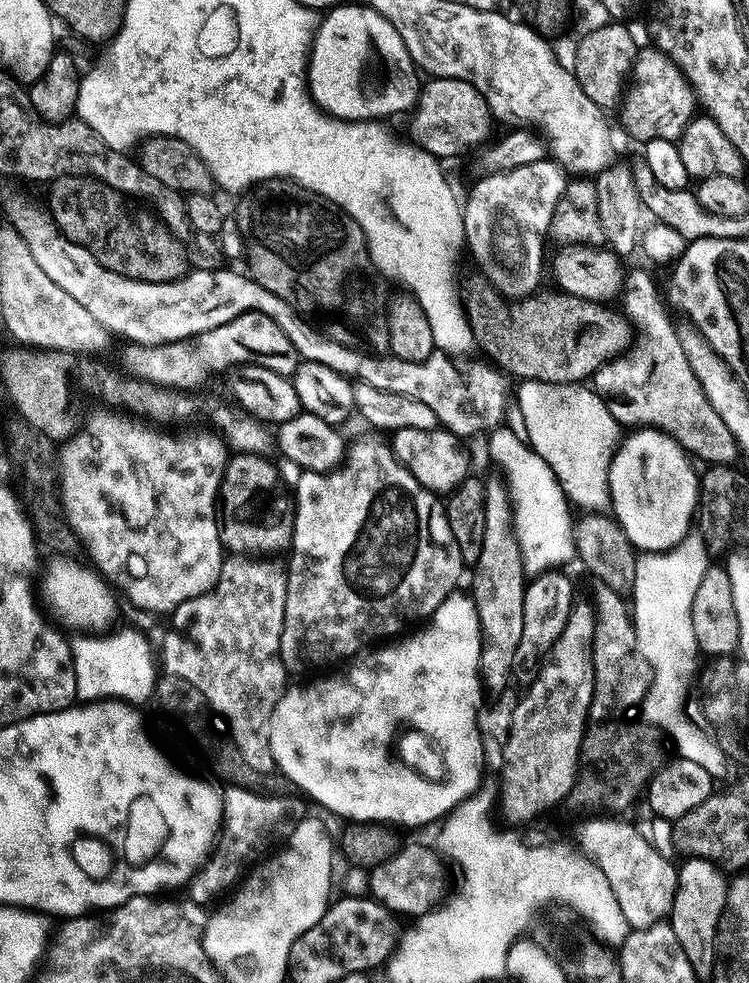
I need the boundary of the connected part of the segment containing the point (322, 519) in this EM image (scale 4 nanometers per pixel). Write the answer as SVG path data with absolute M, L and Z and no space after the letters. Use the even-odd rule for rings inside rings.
M383 435L360 436L356 441L349 443L346 455L342 463L329 472L299 473L296 480L296 492L294 491L294 523L292 526L292 546L287 557L286 575L288 577L288 589L286 590L286 614L282 626L282 638L280 639L280 657L289 673L304 672L307 668L320 668L323 664L336 664L347 661L349 658L365 651L373 642L383 641L385 638L396 638L405 631L407 624L415 620L427 621L442 606L446 597L457 591L460 575L466 571L466 565L462 554L458 550L458 542L454 542L454 534L450 530L450 522L446 511L446 504L437 493L429 488L423 488L410 474L407 466L400 463L392 445Z

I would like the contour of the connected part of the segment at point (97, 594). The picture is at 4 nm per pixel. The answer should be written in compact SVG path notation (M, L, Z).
M56 554L44 568L44 577L38 580L38 588L44 591L47 611L52 611L51 619L65 629L77 628L80 634L104 634L113 627L116 620L116 600L118 596L107 580L87 563L79 564L71 555Z

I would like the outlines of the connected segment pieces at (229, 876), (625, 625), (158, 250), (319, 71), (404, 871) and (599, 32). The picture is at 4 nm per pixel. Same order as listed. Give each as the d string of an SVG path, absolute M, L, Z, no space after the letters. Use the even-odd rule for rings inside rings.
M231 786L225 787L222 795L224 822L215 854L207 867L190 881L190 899L201 906L208 906L219 892L227 893L249 869L261 863L277 846L283 845L306 815L305 801L296 796L260 796L257 792Z
M593 583L591 607L594 609L596 618L596 629L594 630L594 642L592 643L592 661L594 662L594 694L592 705L588 711L593 721L618 720L627 717L627 712L632 712L641 707L644 695L652 681L652 667L642 654L636 651L636 625L632 623L632 614L625 597L610 590L610 586L602 583Z
M56 178L51 181L52 189L48 192L46 207L52 213L52 221L60 227L60 232L70 238L78 246L90 250L94 258L106 270L114 270L114 274L122 274L131 280L145 280L155 284L168 284L172 280L181 280L188 275L190 265L188 265L188 252L184 249L185 241L180 239L161 222L153 213L143 212L140 208L131 208L125 195L116 192L110 185L99 179L72 178L76 180L62 180Z
M364 2L337 3L336 7L327 9L325 16L328 17L319 21L312 38L312 50L308 54L308 91L317 107L340 120L377 121L379 118L388 118L384 116L396 116L399 112L411 113L420 98L422 76L396 27Z
M424 844L404 846L393 854L388 861L371 869L368 884L372 887L371 899L383 904L389 912L401 917L423 917L425 912L432 911L445 899L444 864L441 853L435 847L427 848Z
M608 22L601 28L592 28L576 44L576 57L570 61L572 72L576 75L578 86L594 102L605 110L617 105L622 94L622 87L629 77L632 63L636 61L638 43L624 22ZM624 80L624 81L623 81ZM621 86L621 88L620 88Z

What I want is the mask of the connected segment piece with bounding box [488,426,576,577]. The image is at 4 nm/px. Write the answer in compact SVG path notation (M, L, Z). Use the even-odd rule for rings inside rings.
M507 426L491 429L488 452L504 467L502 480L512 506L512 533L518 542L524 571L533 577L539 576L541 572L563 569L568 566L564 564L574 560L574 515L554 471L531 448L525 437L519 431L516 432L511 432Z

